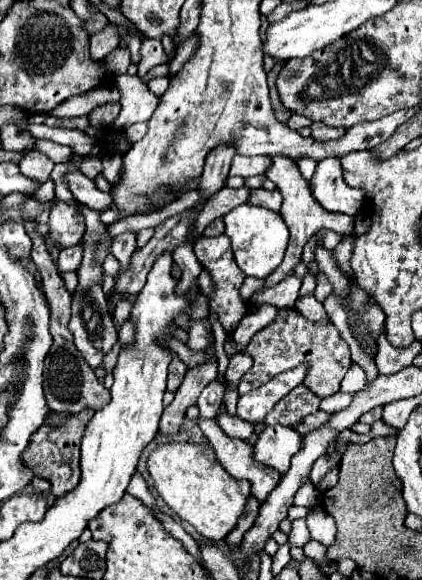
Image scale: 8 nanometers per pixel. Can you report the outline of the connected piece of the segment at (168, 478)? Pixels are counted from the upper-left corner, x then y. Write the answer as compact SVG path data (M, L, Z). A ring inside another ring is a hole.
M163 443L149 455L147 471L163 501L203 537L215 541L225 539L225 535L237 525L237 519L245 511L245 501L251 493L251 483L247 479L231 477L223 465L219 465L211 445L205 443Z

